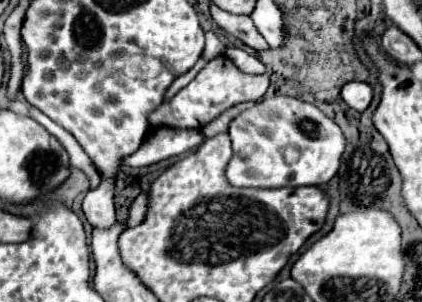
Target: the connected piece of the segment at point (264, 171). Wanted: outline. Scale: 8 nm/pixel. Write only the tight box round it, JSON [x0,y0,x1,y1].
[228,94,344,186]

